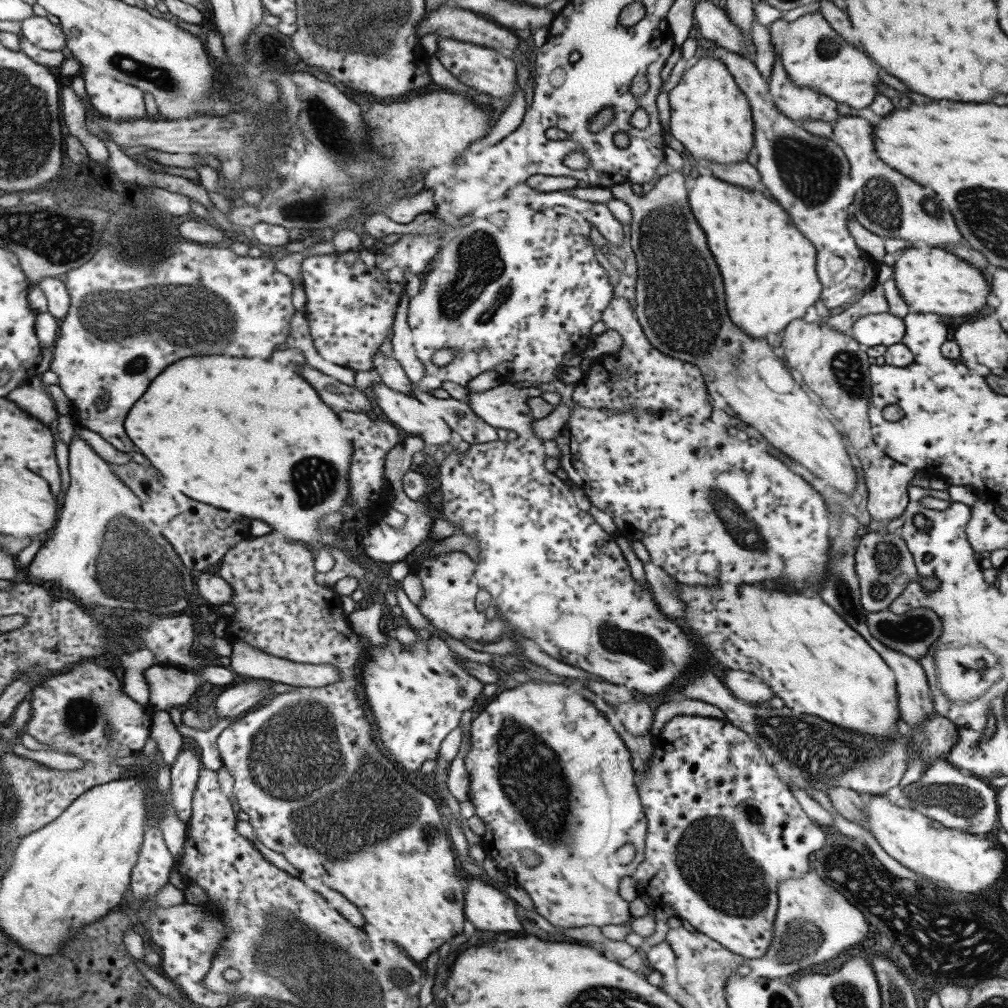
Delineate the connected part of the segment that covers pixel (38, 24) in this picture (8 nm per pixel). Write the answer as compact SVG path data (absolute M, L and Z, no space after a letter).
M32 15L20 22L21 36L28 42L47 51L61 51L66 47L66 39L61 26L54 25L47 17Z

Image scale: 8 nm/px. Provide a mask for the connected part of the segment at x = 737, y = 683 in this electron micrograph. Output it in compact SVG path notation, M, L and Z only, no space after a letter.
M726 670L722 676L722 683L732 696L740 702L746 702L746 705L765 705L770 698L775 696L764 681L742 670Z

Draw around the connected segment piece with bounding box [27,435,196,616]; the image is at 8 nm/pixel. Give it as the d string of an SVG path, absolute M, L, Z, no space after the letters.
M75 435L69 444L69 474L70 485L62 497L59 523L27 566L30 578L70 592L85 609L103 606L143 614L182 613L196 581L192 570L182 566L178 554L146 518L140 499L112 472L109 463Z

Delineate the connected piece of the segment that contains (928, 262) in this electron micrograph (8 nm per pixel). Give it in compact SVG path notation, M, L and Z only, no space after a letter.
M925 245L908 247L896 253L893 268L900 297L916 313L934 313L946 320L954 316L972 318L988 305L990 285L981 270L950 250Z

